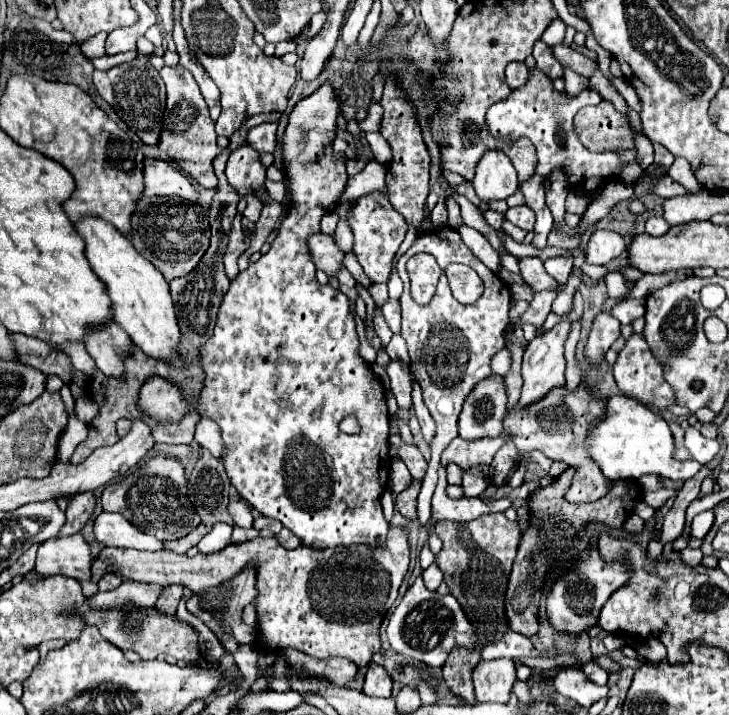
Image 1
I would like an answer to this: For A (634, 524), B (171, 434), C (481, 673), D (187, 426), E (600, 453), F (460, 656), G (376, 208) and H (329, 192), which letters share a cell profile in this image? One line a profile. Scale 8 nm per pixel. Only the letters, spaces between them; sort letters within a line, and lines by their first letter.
A
B D
C
E
F
G
H

